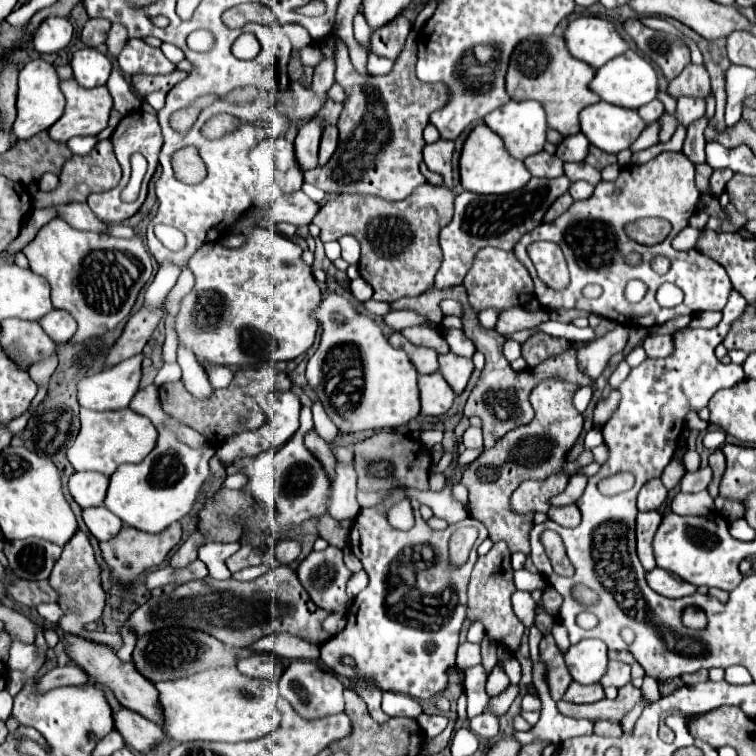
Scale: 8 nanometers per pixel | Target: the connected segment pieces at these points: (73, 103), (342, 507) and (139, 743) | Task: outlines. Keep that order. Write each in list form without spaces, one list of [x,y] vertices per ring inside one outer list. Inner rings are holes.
[[[70,79],[62,81],[60,89],[66,97],[66,111],[48,129],[48,135],[54,141],[66,143],[78,135],[98,135],[108,125],[112,95],[106,85],[84,89],[74,79]]]
[[[336,463],[336,477],[332,485],[332,497],[328,515],[336,521],[352,521],[358,515],[358,501],[356,501],[356,471],[354,467],[346,467],[346,463]]]
[[[126,707],[114,711],[114,727],[120,731],[124,741],[140,753],[148,751],[152,745],[166,739],[164,731],[156,723],[148,721],[140,713],[134,713]]]

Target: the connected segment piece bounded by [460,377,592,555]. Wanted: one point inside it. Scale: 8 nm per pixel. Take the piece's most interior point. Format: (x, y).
(535, 451)

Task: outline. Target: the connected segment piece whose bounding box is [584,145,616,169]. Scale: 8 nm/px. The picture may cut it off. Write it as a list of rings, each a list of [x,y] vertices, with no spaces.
[[[592,145],[592,147],[590,147],[590,153],[588,153],[588,157],[586,157],[584,161],[588,161],[590,165],[594,165],[596,169],[604,169],[604,167],[616,163],[616,155],[612,155],[612,153],[604,153],[604,151],[600,151],[598,147]]]

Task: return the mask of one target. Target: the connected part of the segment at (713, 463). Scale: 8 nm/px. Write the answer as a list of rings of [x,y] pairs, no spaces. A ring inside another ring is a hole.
[[[716,449],[710,455],[710,467],[714,469],[714,479],[712,479],[712,485],[708,485],[708,491],[710,491],[712,497],[716,497],[720,481],[722,481],[722,475],[724,475],[724,469],[726,469],[726,457],[724,457],[724,453],[720,449]]]

